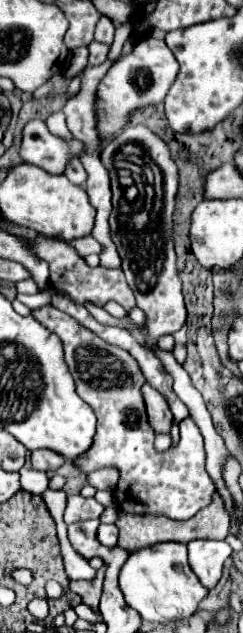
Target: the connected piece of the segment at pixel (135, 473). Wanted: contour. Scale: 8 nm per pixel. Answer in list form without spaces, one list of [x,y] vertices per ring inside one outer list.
[[[52,305],[34,309],[32,317],[36,317],[38,323],[60,337],[64,347],[64,361],[76,381],[76,393],[94,409],[98,417],[94,445],[74,465],[86,473],[108,465],[118,467],[120,481],[116,485],[114,497],[122,511],[160,513],[176,521],[186,521],[204,509],[216,491],[210,475],[204,469],[206,453],[200,429],[194,419],[188,416],[178,424],[180,439],[176,447],[156,453],[154,433],[148,425],[144,397],[140,391],[146,379],[136,359],[128,351],[102,341],[90,329],[82,327],[70,315],[58,311]]]

